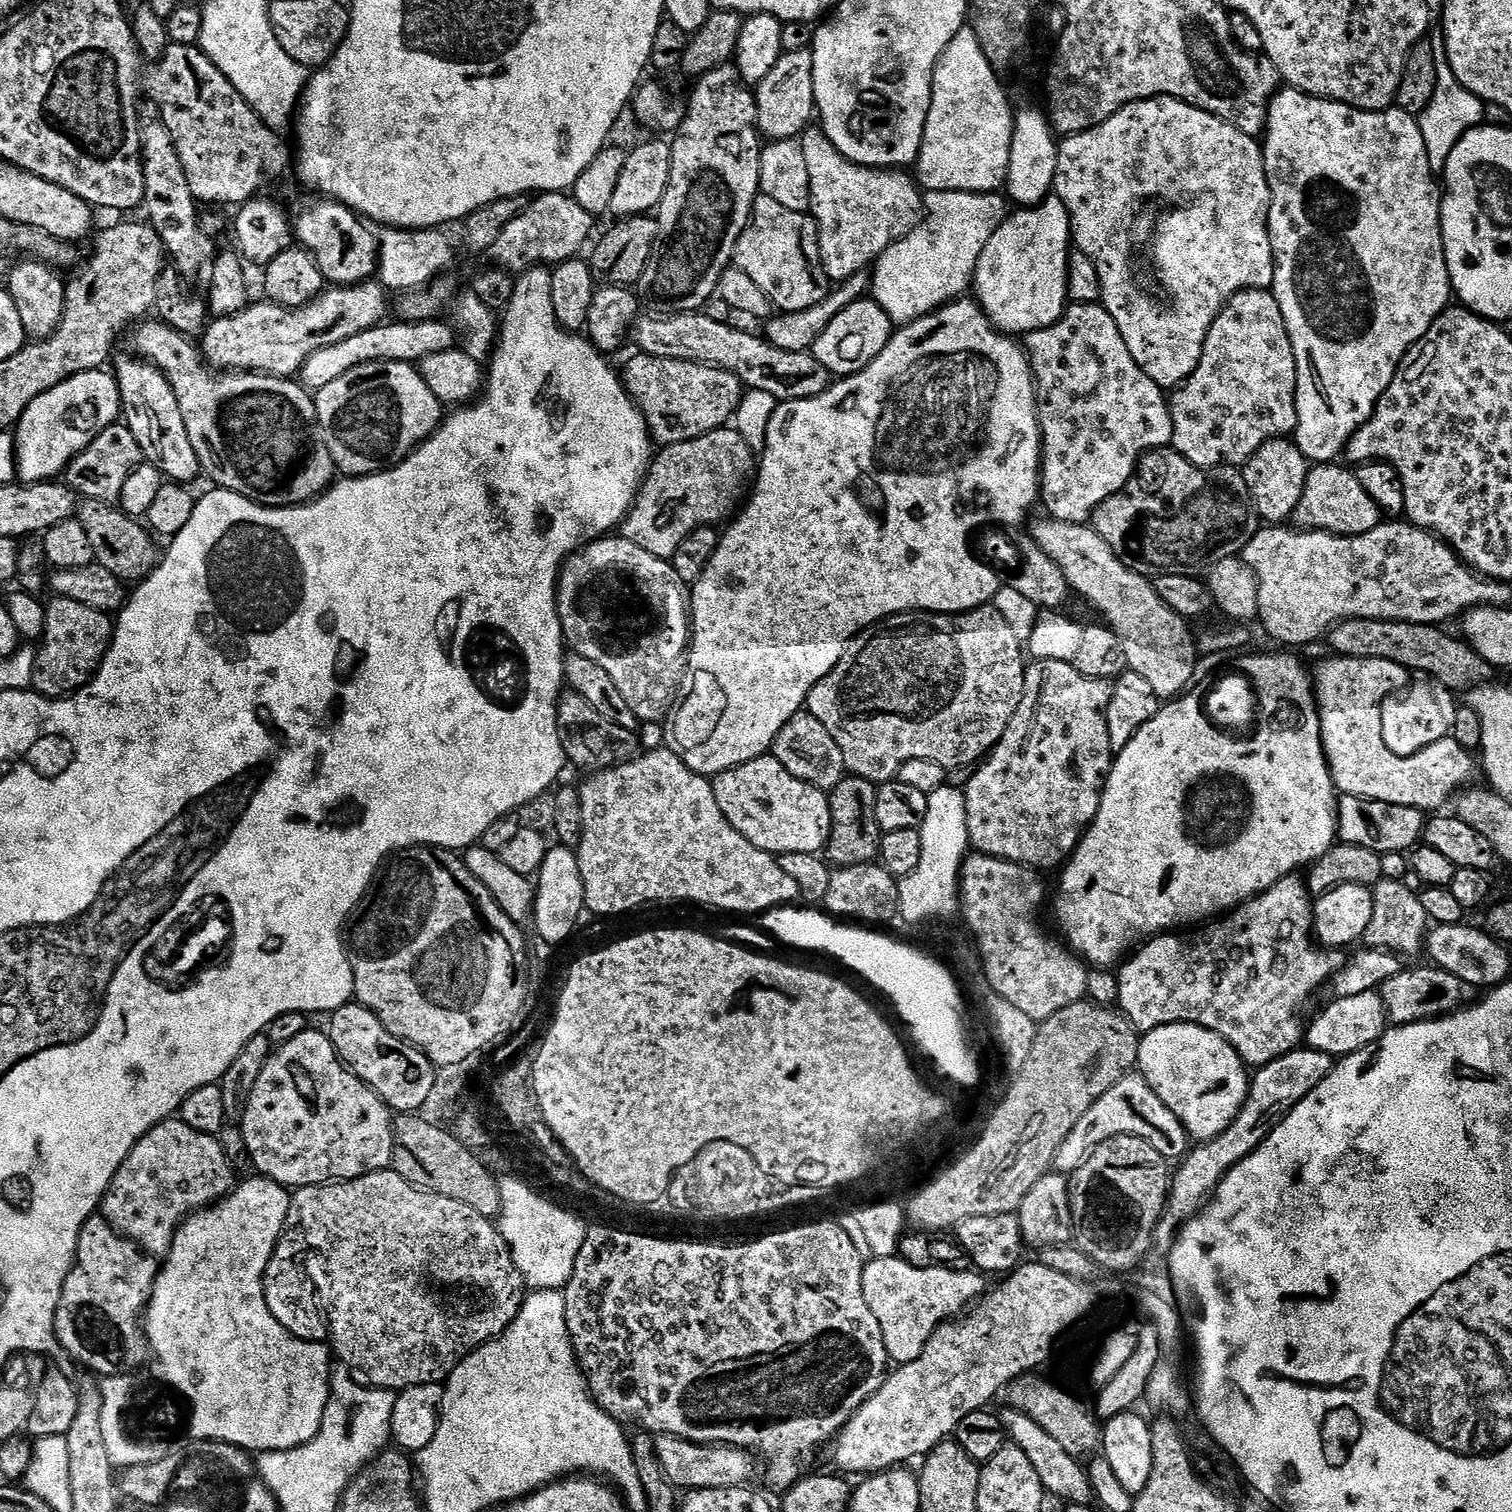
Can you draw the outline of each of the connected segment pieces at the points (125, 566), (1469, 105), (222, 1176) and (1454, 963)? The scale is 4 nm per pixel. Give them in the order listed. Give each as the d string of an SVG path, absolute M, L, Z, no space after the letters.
M81 499L78 504L78 519L82 530L86 530L86 538L90 538L90 546L94 546L95 563L106 566L106 570L110 570L110 574L118 579L125 582L142 581L160 563L162 552L161 549L156 549L157 537L139 519L121 512L115 503Z
M1433 43L1432 49L1434 70L1438 70L1438 86L1434 86L1434 98L1430 106L1426 106L1426 110L1420 113L1418 119L1422 130L1422 142L1426 142L1426 154L1430 158L1430 166L1433 173L1440 174L1443 173L1454 146L1458 146L1458 142L1471 128L1481 127L1483 120L1480 119L1484 116L1486 105L1470 90L1466 90L1466 86L1462 86L1458 78L1454 78L1443 43Z
M178 1118L166 1119L147 1132L130 1150L122 1166L118 1166L110 1186L104 1191L102 1214L112 1223L114 1231L127 1240L132 1240L150 1255L163 1258L168 1255L177 1228L187 1217L193 1212L199 1212L201 1208L212 1207L216 1201L223 1200L232 1191L232 1168L233 1161L226 1158L217 1137L193 1130Z
M1437 924L1429 929L1425 936L1425 953L1429 954L1429 960L1435 967L1446 970L1447 973L1454 974L1456 978L1461 978L1476 990L1488 990L1503 984L1509 979L1510 956L1505 945L1493 939L1481 927L1466 926L1467 924Z

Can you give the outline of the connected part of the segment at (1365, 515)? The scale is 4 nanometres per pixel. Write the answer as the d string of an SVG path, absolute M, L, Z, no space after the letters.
M1329 462L1309 467L1306 486L1302 490L1302 498L1298 498L1291 523L1306 532L1329 532L1335 536L1370 534L1370 530L1382 523L1380 507L1370 494L1366 494L1366 490L1362 490L1355 471L1348 466L1339 468L1338 465Z

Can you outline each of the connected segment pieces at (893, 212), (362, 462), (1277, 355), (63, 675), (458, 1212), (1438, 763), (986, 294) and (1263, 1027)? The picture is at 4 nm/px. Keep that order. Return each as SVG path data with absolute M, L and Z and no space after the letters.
M819 126L805 128L799 141L802 155L806 158L806 167L810 169L810 214L815 218L820 231L822 266L829 281L843 282L850 279L855 272L865 271L869 266L875 265L879 256L891 244L898 242L903 236L910 234L910 230L919 226L920 219L924 216L922 189L907 171L867 168L850 162L837 150L834 142L826 138L823 128Z
M379 360L354 366L346 370L342 378L334 378L330 386L319 389L314 399L324 441L334 458L337 469L345 477L369 476L375 472L385 472L395 464L401 464L419 444L429 440L446 416L440 400L434 398L430 386L426 386L419 367L406 362Z
M1243 288L1241 292L1235 292L1220 312L1216 315L1216 321L1210 326L1206 334L1206 342L1202 350L1202 358L1190 374L1190 378L1184 381L1171 393L1170 407L1172 410L1172 442L1171 447L1178 454L1185 456L1194 466L1199 468L1240 468L1247 464L1248 459L1271 440L1283 440L1291 437L1296 431L1298 414L1296 413L1296 363L1294 362L1294 346L1290 342L1290 334L1286 330L1286 322L1282 318L1282 310L1278 306L1276 297L1267 288Z
M56 596L46 604L46 626L39 641L40 649L30 663L30 684L41 696L59 698L70 696L85 688L100 668L102 658L112 641L114 620L107 612L94 610L94 606L82 606L74 598Z
M395 1170L371 1172L353 1180L306 1186L295 1189L294 1195L300 1200L300 1212L304 1212L304 1228L308 1228L308 1240L320 1248L319 1254L312 1260L312 1276L316 1277L320 1292L324 1292L324 1304L328 1304L328 1313L332 1316L331 1351L339 1363L341 1360L342 1363L349 1364L344 1365L349 1369L357 1368L371 1387L403 1390L424 1383L439 1384L447 1381L448 1375L471 1352L502 1335L514 1322L514 1318L518 1318L526 1295L524 1276L518 1266L514 1266L512 1251L508 1249L508 1243L502 1238L497 1225L489 1217L478 1214L478 1210L466 1206L466 1202L424 1192L406 1182L406 1178L402 1178Z
M1335 654L1329 657L1317 666L1316 672L1314 668L1314 691L1316 709L1320 712L1322 746L1337 793L1390 802L1394 806L1410 806L1425 814L1443 809L1440 807L1471 781L1468 780L1471 770L1456 768L1448 752L1431 756L1432 752L1425 750L1412 757L1399 757L1382 740L1382 704L1388 696L1403 693L1409 687L1408 669L1386 658L1350 658Z
M1050 194L1040 204L1021 207L1006 217L1002 226L994 230L994 238L986 242L986 250L982 250L982 258L978 258L974 277L974 296L982 311L988 315L988 321L1005 334L1036 332L1058 322L1070 303L1068 258L1072 247L1070 214L1055 194Z
M1293 874L1282 878L1277 884L1267 888L1266 891L1259 892L1251 900L1241 904L1240 907L1233 908L1223 918L1213 919L1211 922L1205 923L1195 930L1184 930L1179 934L1161 934L1143 941L1119 965L1119 1011L1128 1017L1128 1021L1133 1024L1137 1033L1140 1034L1154 1030L1158 1026L1166 1026L1167 1024L1197 1024L1206 1030L1214 1030L1214 1034L1226 1038L1226 1042L1230 1042L1230 1046L1234 1046L1234 1050L1238 1050L1238 1054L1244 1059L1245 1065L1251 1066L1253 1069L1258 1069L1270 1062L1274 1062L1274 1058L1282 1058L1282 1054L1290 1054L1295 1048L1301 1047L1302 1041L1306 1036L1306 1024L1305 1021L1300 1021L1300 1011L1307 1006L1308 999L1320 987L1321 991L1346 963L1346 956L1343 951L1325 948L1314 939L1312 930L1313 903L1313 897L1308 895L1307 883L1299 875Z

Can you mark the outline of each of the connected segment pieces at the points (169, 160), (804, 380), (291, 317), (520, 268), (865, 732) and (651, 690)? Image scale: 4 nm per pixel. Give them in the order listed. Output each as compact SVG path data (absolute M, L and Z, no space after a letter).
M148 102L139 109L139 116L140 158L144 165L144 199L146 209L148 208L147 223L151 224L153 230L162 238L167 259L171 261L180 275L184 278L196 276L200 272L200 267L204 263L205 267L214 256L212 244L208 241L211 240L209 233L205 232L202 223L202 212L199 212L201 209L198 207L198 201L190 194L190 182L186 182L186 170L182 170L182 158L178 158L178 146L174 146L174 138L166 126L166 122L160 117L160 109L155 104Z
M674 312L671 314L652 314L656 316L641 315L632 326L630 333L631 343L636 343L641 353L654 358L674 358L682 362L698 362L710 364L715 368L730 370L743 382L745 389L763 390L766 394L774 394L777 402L797 400L798 398L814 398L822 394L834 382L833 374L818 362L811 351L799 352L798 350L778 350L771 342L764 339L763 335L752 332L743 332L735 328L735 323L723 324L714 318L699 312Z
M375 279L365 284L349 284L347 286L328 286L320 296L300 308L287 308L281 304L263 302L264 304L249 303L238 314L233 316L217 316L205 327L202 333L202 351L204 359L217 370L233 372L263 372L266 376L282 376L292 378L299 373L310 354L322 350L326 346L334 346L346 338L354 338L362 330L370 330L376 324L385 323L384 316L390 312L389 293L383 284Z
M545 192L537 195L528 207L498 234L494 246L486 253L495 267L519 274L537 266L555 266L564 260L573 259L576 252L588 239L591 241L594 218L578 204L571 194Z
M996 607L951 614L899 612L852 638L838 666L810 690L806 710L838 742L845 769L879 786L897 779L902 765L914 758L938 762L945 770L983 761L1006 734L1006 726L1022 702L1025 667L1025 649Z
M616 534L593 540L591 544L585 544L579 552L575 552L574 555L565 560L564 567L560 569L560 581L556 584L556 605L558 606L560 621L564 627L564 639L567 647L571 651L582 654L582 658L590 658L594 662L598 662L598 666L602 666L602 670L606 670L606 674L610 674L610 678L614 678L618 690L622 690L622 698L626 698L626 706L630 706L630 710L635 714L637 721L648 725L667 720L668 713L674 707L674 697L686 676L684 655L690 648L690 604L686 599L686 585L678 578L672 563L658 558L654 554L646 554L646 550L642 550L642 546L638 546Z

